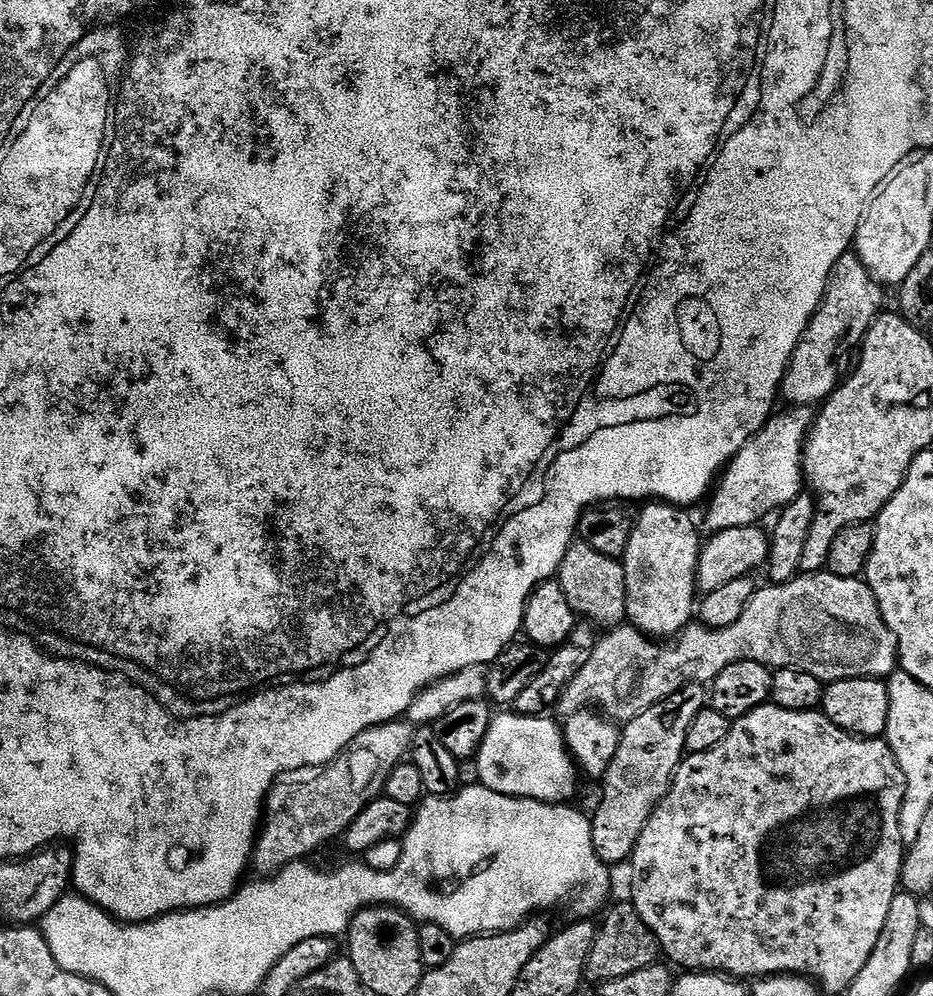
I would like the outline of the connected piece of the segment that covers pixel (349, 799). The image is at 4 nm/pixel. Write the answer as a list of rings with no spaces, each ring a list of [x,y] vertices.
[[[403,719],[391,720],[388,724],[379,724],[368,728],[358,738],[354,738],[342,751],[323,768],[311,773],[309,780],[300,778],[281,778],[273,784],[264,802],[262,823],[256,837],[256,846],[252,850],[250,861],[253,869],[257,868],[261,877],[275,876],[280,869],[290,862],[311,857],[311,852],[319,850],[332,839],[343,837],[344,832],[362,814],[362,810],[371,800],[375,800],[384,790],[386,778],[409,755],[412,747],[413,725]]]

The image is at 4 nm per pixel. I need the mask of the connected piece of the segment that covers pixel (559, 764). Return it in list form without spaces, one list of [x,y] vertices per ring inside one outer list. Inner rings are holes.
[[[513,710],[501,712],[504,712],[501,716],[500,713],[493,715],[482,746],[476,751],[474,757],[480,783],[498,794],[517,796],[527,800],[542,800],[545,804],[571,801],[571,796],[576,792],[578,768],[572,759],[571,752],[564,744],[564,733],[561,725],[555,724],[552,720],[544,720],[546,718],[543,715],[520,716]]]

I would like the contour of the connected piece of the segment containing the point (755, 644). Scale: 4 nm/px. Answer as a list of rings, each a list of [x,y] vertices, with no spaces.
[[[825,570],[801,574],[785,584],[769,583],[767,587],[757,587],[756,593],[742,610],[738,622],[730,622],[730,626],[721,628],[707,628],[699,622],[689,623],[688,627],[669,643],[672,644],[669,648],[664,645],[667,643],[657,642],[631,626],[605,631],[592,647],[586,666],[574,674],[573,680],[561,692],[558,701],[561,717],[567,718],[576,712],[595,709],[613,722],[627,722],[638,718],[638,714],[674,694],[685,684],[707,685],[716,680],[718,674],[726,670],[726,666],[734,666],[734,662],[743,660],[765,664],[769,670],[806,670],[806,674],[814,674],[814,678],[821,682],[854,678],[884,680],[897,671],[900,647],[896,636],[886,626],[878,602],[863,579],[838,578]]]

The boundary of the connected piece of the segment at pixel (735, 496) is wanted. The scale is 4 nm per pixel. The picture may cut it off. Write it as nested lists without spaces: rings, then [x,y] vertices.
[[[788,406],[785,409],[785,412],[777,411],[769,416],[762,431],[757,436],[752,436],[750,442],[742,446],[739,454],[724,469],[719,477],[718,487],[707,501],[708,513],[704,516],[704,524],[702,520],[705,533],[759,525],[760,519],[767,512],[775,513],[800,496],[806,484],[804,441],[812,429],[814,412],[808,406]]]

